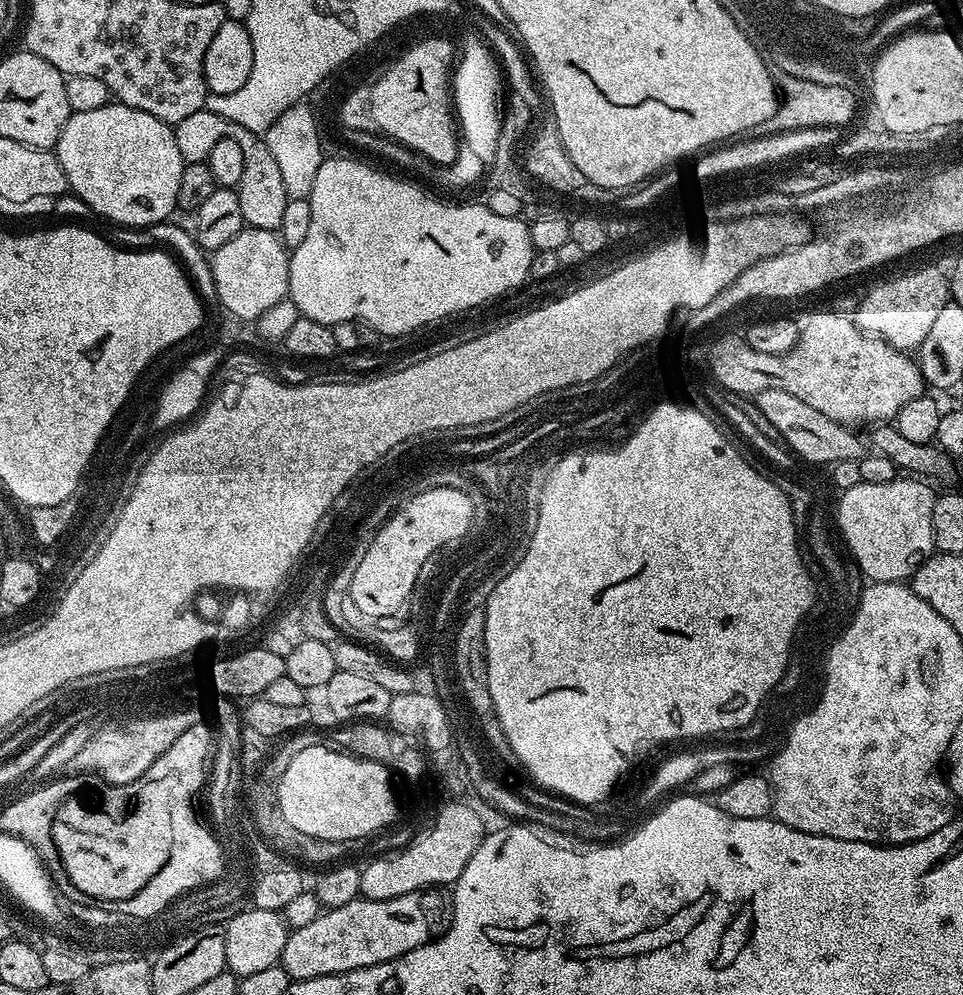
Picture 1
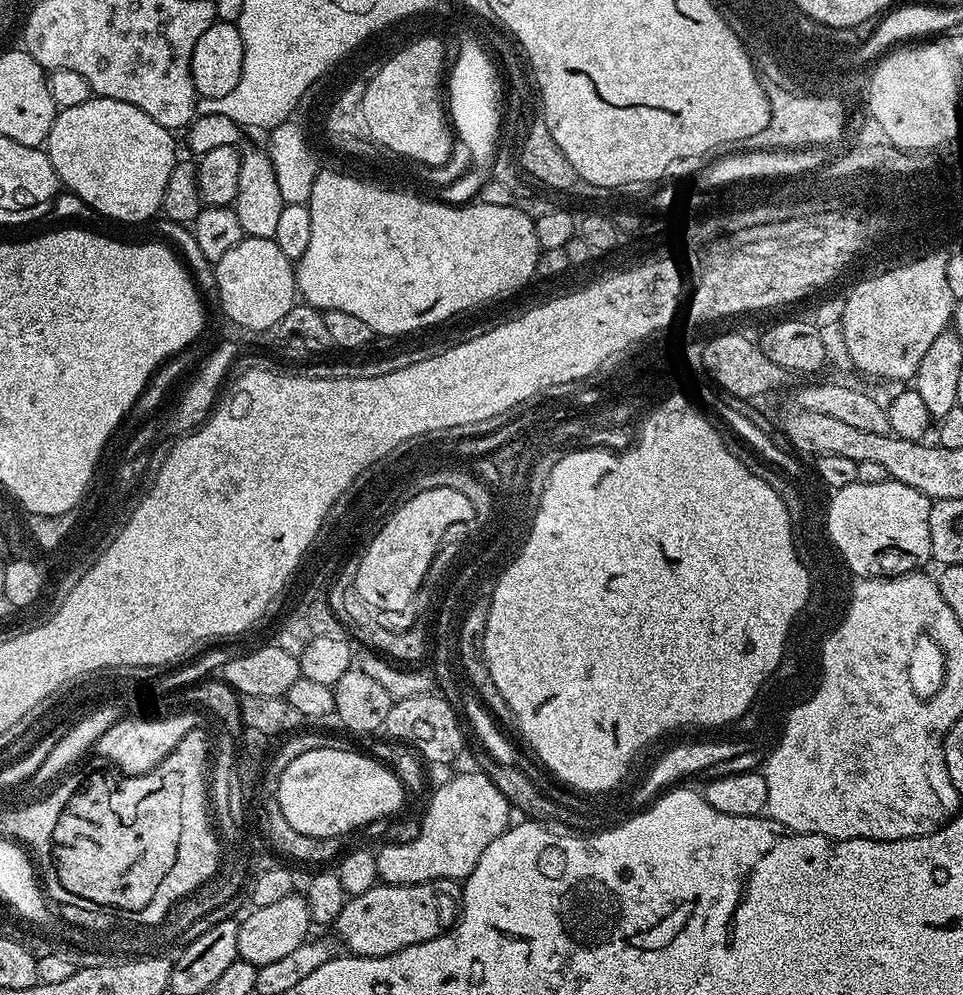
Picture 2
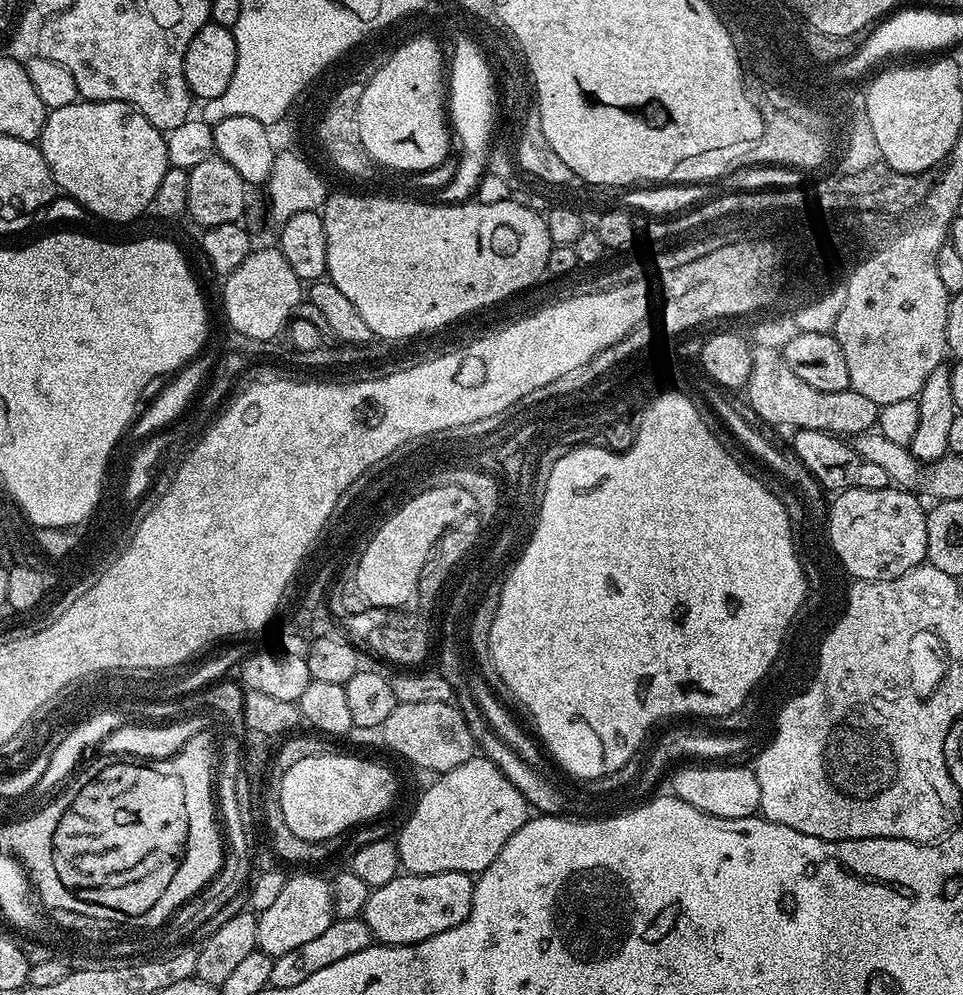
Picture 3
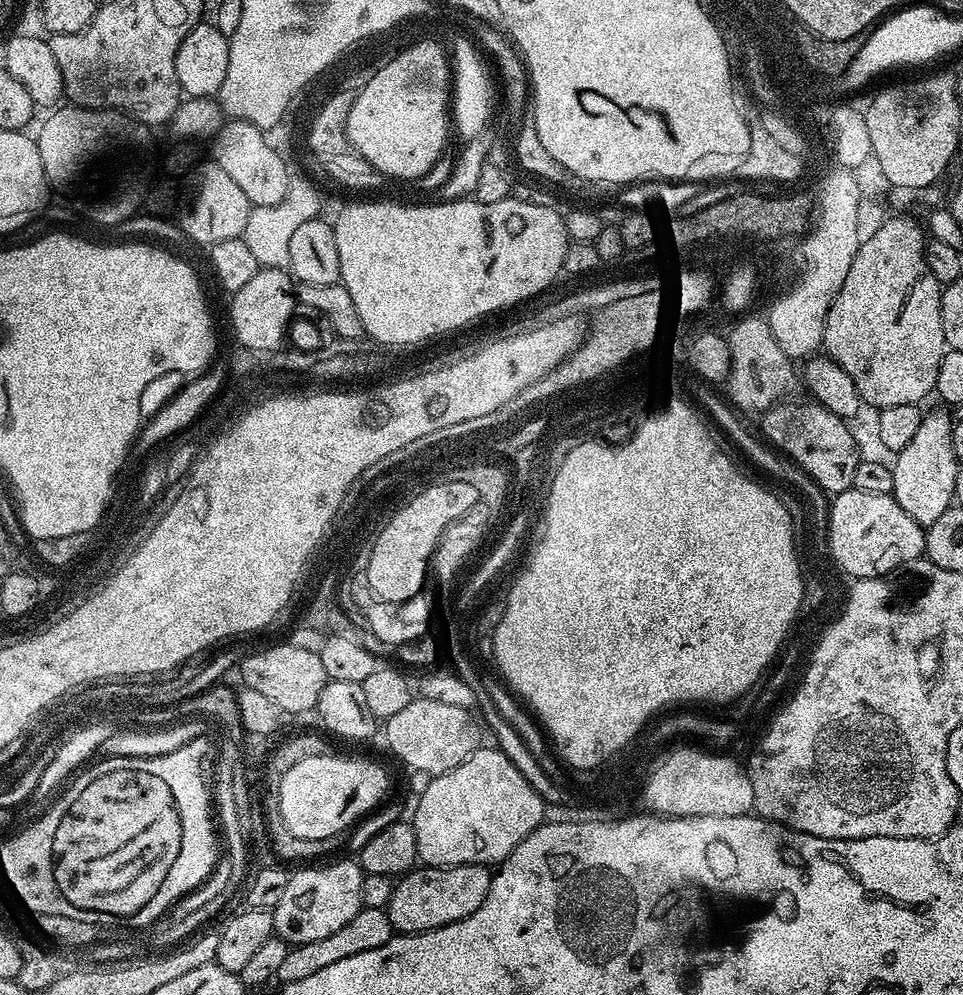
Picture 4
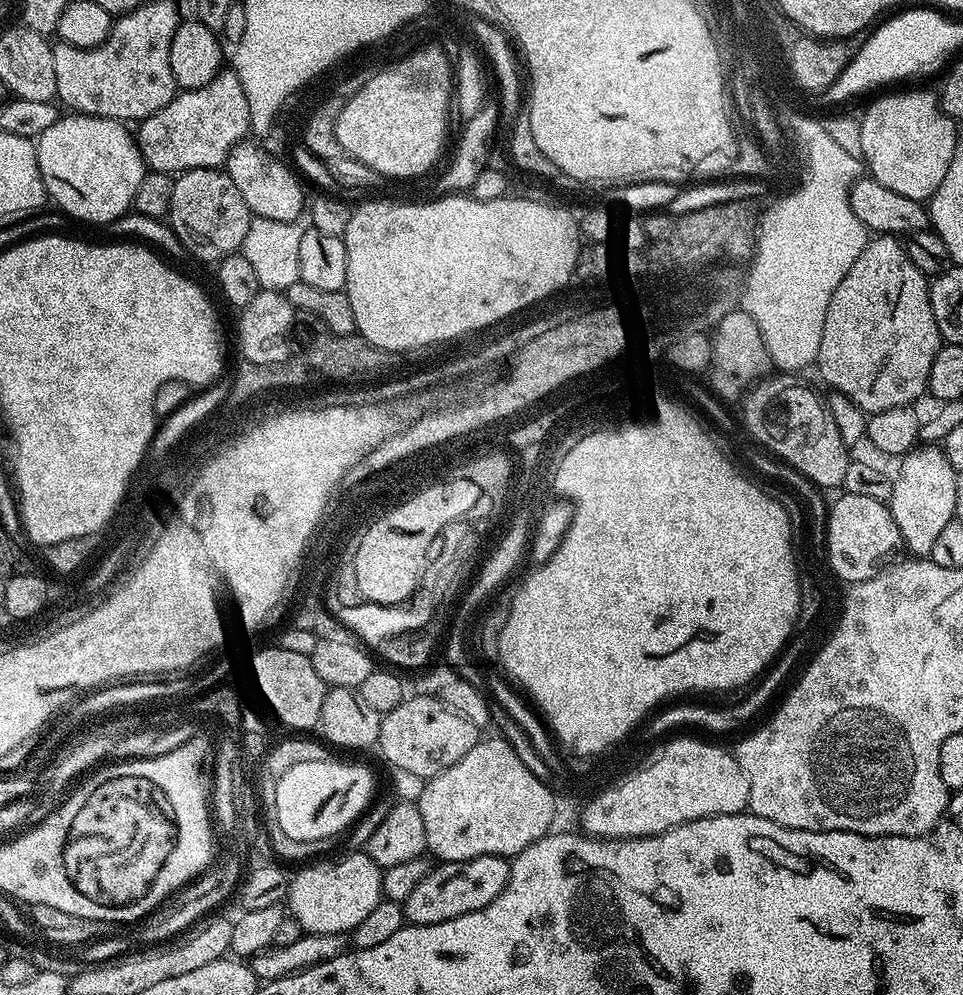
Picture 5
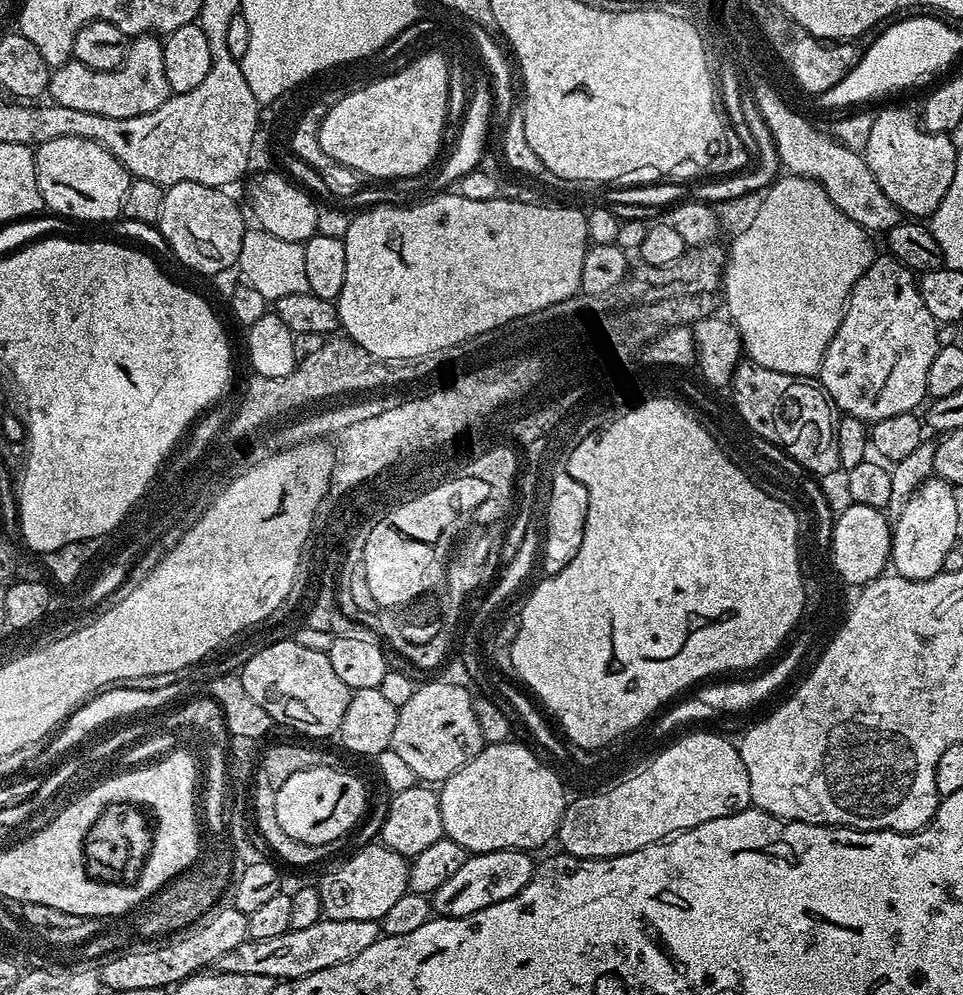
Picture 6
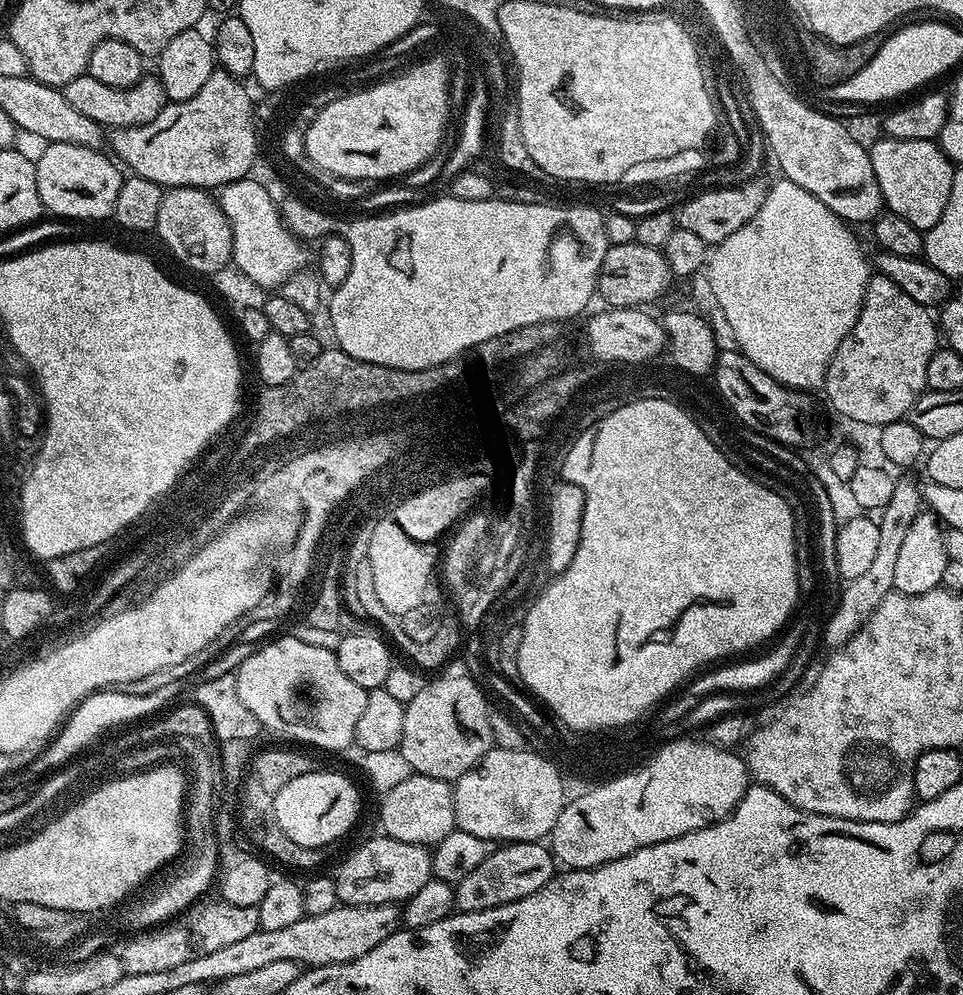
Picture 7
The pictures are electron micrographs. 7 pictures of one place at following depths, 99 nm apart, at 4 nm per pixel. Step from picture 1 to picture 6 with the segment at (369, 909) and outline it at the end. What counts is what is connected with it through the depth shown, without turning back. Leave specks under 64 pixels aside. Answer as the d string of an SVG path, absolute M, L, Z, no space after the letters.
M518 848L469 855L459 870L446 878L446 882L442 882L442 886L432 893L430 899L433 913L436 916L469 916L478 910L486 910L486 906L514 898L514 894L523 890L532 877L534 860L528 856L531 855L527 851Z

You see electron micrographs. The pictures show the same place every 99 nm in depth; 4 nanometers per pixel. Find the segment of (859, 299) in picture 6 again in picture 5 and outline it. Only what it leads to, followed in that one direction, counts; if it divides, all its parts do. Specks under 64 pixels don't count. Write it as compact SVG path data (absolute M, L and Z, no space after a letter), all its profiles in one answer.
M887 234L869 239L858 254L854 266L838 282L826 310L822 342L816 355L815 367L829 384L832 392L849 396L865 414L890 410L894 406L912 406L920 395L928 392L930 366L942 347L938 322L930 302L929 277L908 257L907 247L897 237Z

